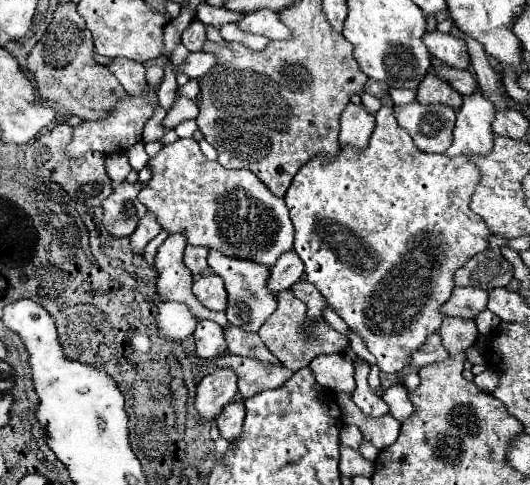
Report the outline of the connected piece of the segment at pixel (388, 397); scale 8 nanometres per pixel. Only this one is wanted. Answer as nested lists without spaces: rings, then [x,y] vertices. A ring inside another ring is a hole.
[[[394,385],[388,387],[382,395],[382,399],[388,403],[390,407],[390,415],[394,419],[398,419],[400,423],[404,423],[412,413],[414,413],[414,405],[408,399],[408,391],[404,385]]]

